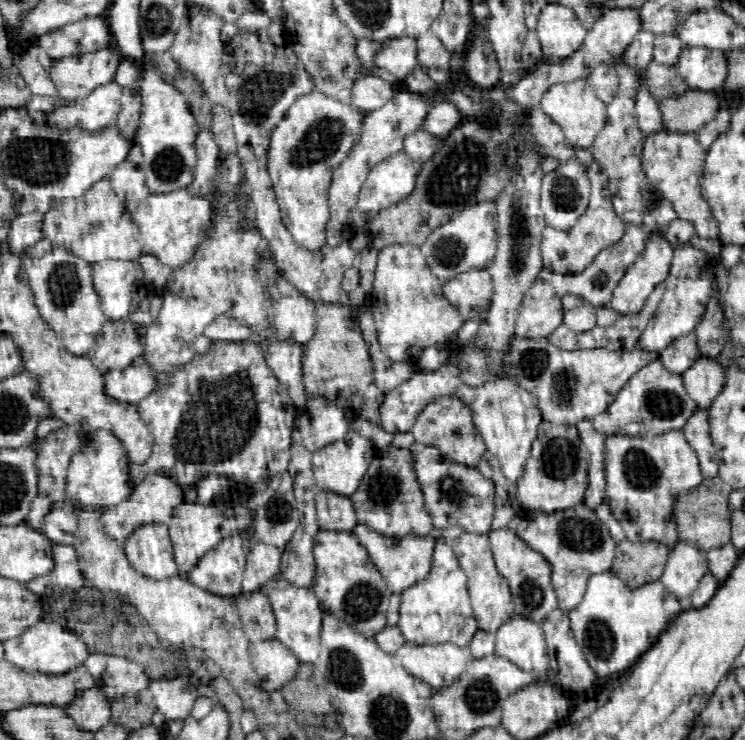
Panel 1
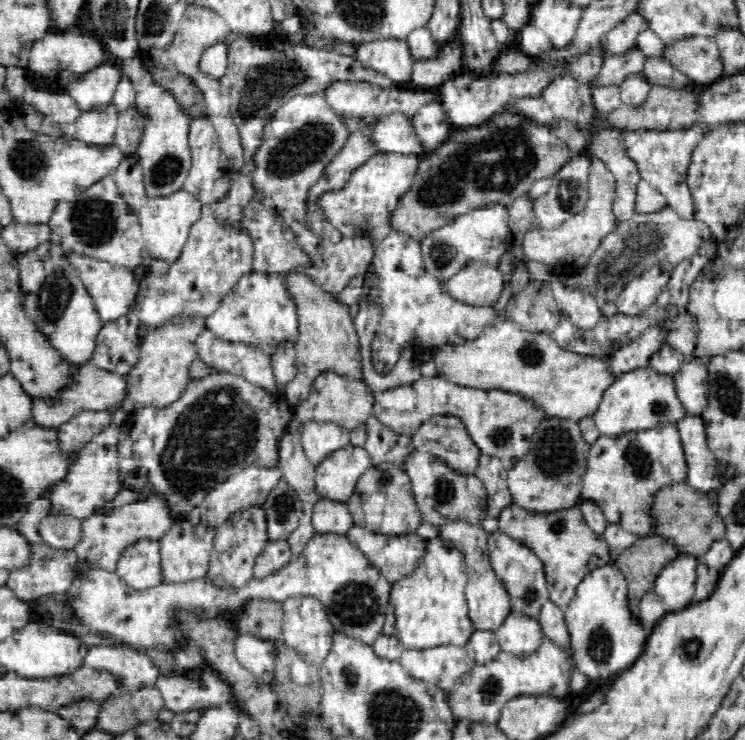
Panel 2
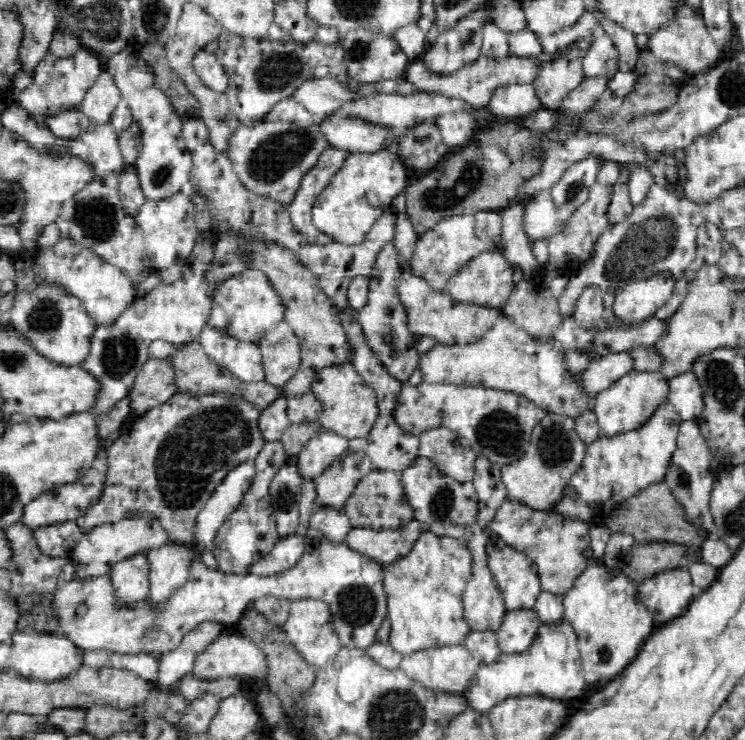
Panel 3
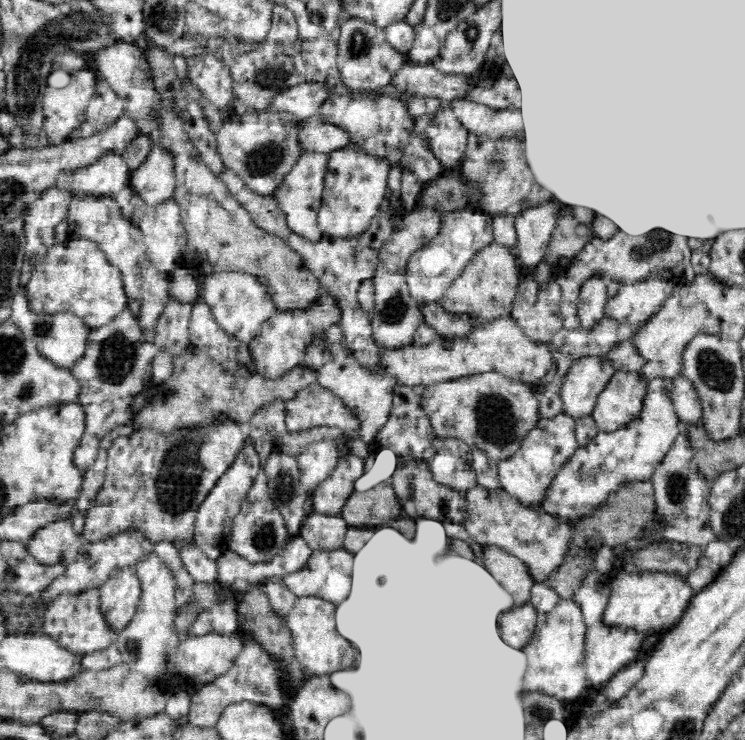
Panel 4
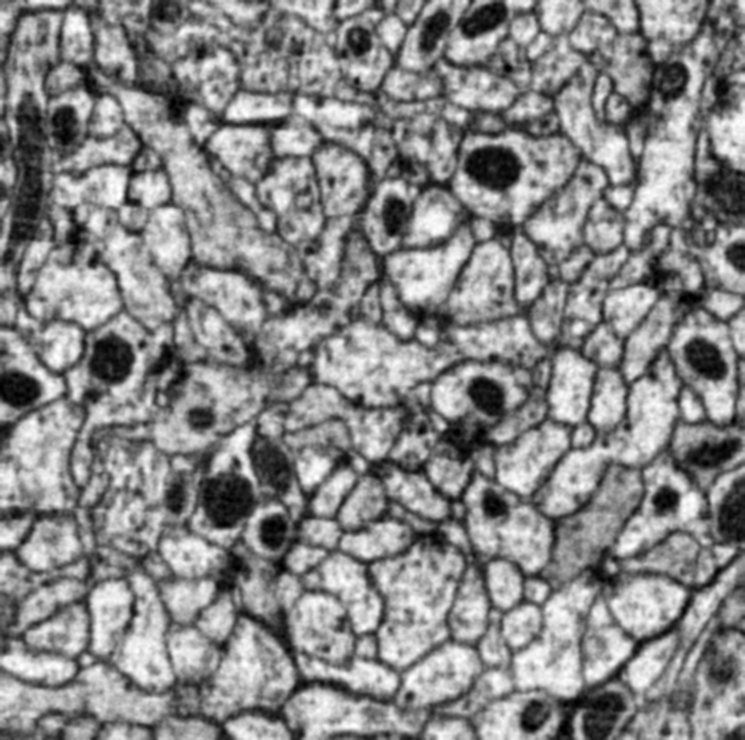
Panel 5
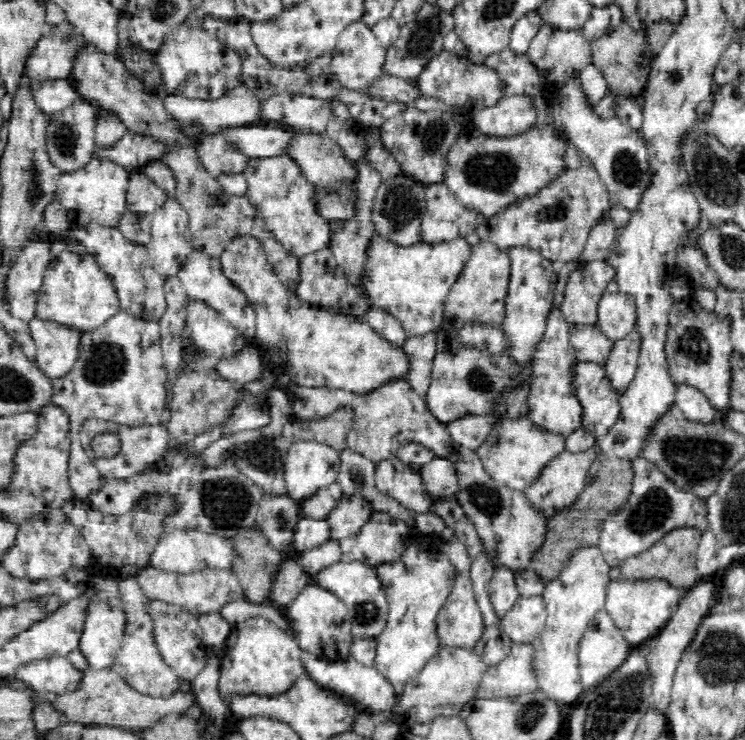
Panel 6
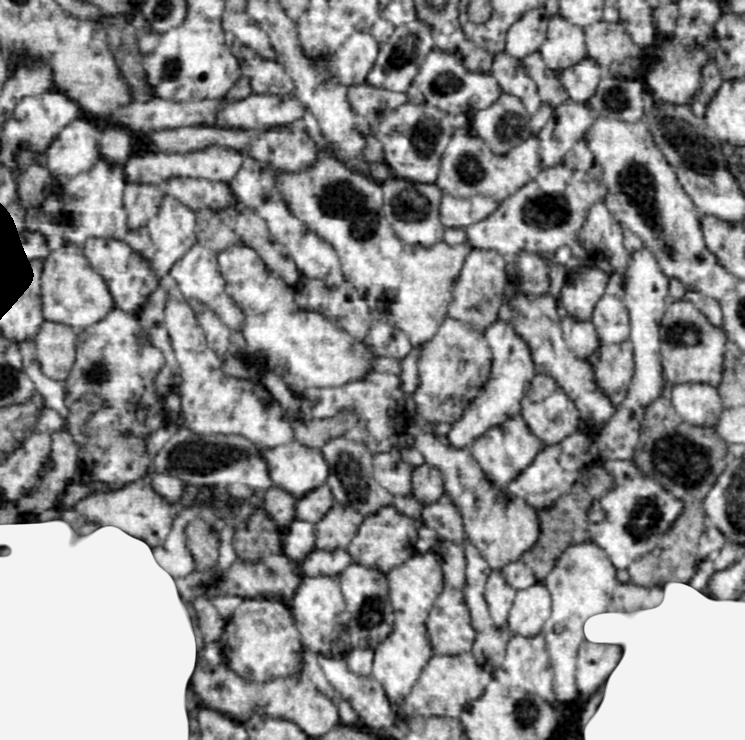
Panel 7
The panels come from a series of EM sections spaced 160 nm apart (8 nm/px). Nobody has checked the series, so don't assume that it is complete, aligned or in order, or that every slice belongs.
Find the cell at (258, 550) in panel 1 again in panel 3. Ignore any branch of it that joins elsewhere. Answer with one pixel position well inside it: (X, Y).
(286, 554)

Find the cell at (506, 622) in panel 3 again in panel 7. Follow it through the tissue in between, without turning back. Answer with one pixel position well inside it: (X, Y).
(532, 607)

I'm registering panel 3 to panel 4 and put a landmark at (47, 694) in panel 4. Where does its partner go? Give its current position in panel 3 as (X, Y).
(47, 694)

